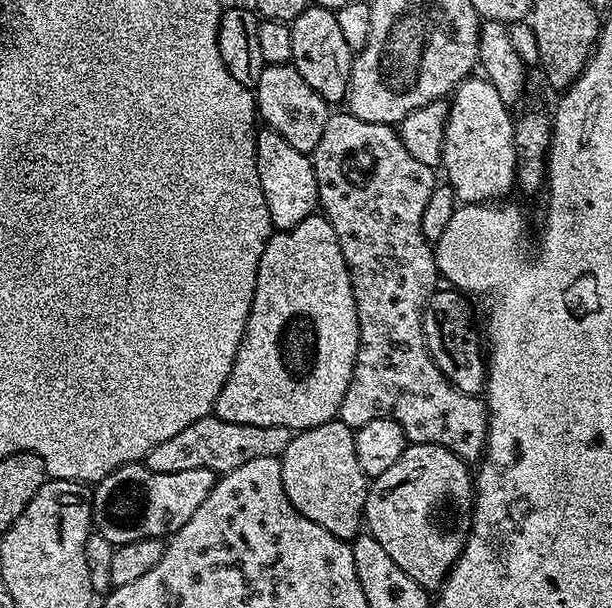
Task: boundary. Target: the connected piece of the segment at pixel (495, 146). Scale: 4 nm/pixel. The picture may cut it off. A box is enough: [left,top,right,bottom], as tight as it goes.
[442,77,516,204]

